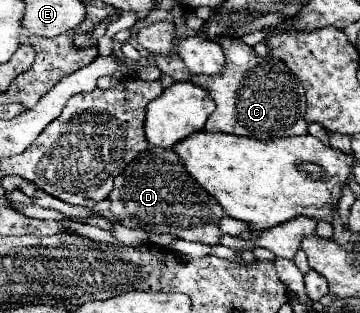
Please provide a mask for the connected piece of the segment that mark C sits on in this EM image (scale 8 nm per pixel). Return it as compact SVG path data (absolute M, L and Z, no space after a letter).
M222 37L220 47L226 57L226 65L218 75L192 75L190 81L210 93L216 103L216 111L208 117L204 131L230 133L252 139L274 139L288 135L308 133L304 109L304 87L300 79L274 57L258 57L252 47L242 39Z

